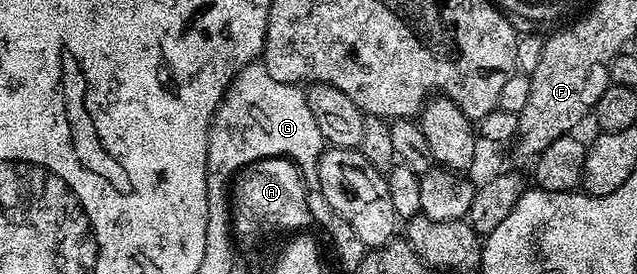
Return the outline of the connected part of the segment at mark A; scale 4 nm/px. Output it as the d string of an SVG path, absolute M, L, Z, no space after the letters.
M285 157L256 160L241 168L230 183L230 228L234 241L249 246L255 238L267 234L308 229L305 227L311 222L311 208L304 186L296 164Z

